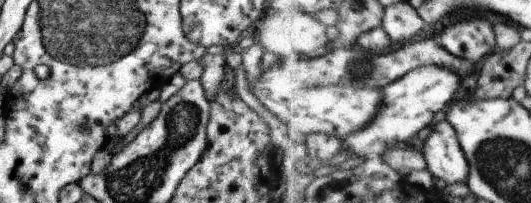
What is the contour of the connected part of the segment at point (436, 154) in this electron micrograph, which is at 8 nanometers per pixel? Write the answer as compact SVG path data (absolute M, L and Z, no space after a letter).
M446 119L432 128L432 134L424 142L422 152L428 163L428 171L432 175L449 185L468 183L471 175L471 166L461 145L457 130L449 120Z

